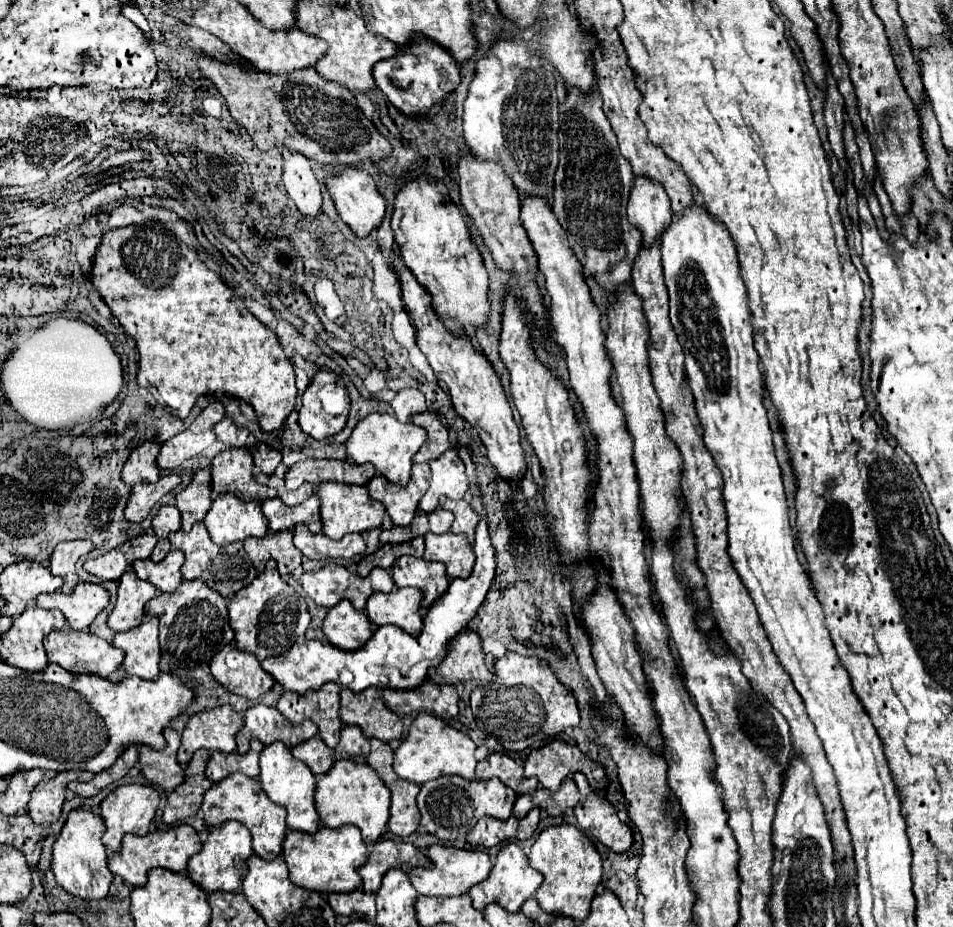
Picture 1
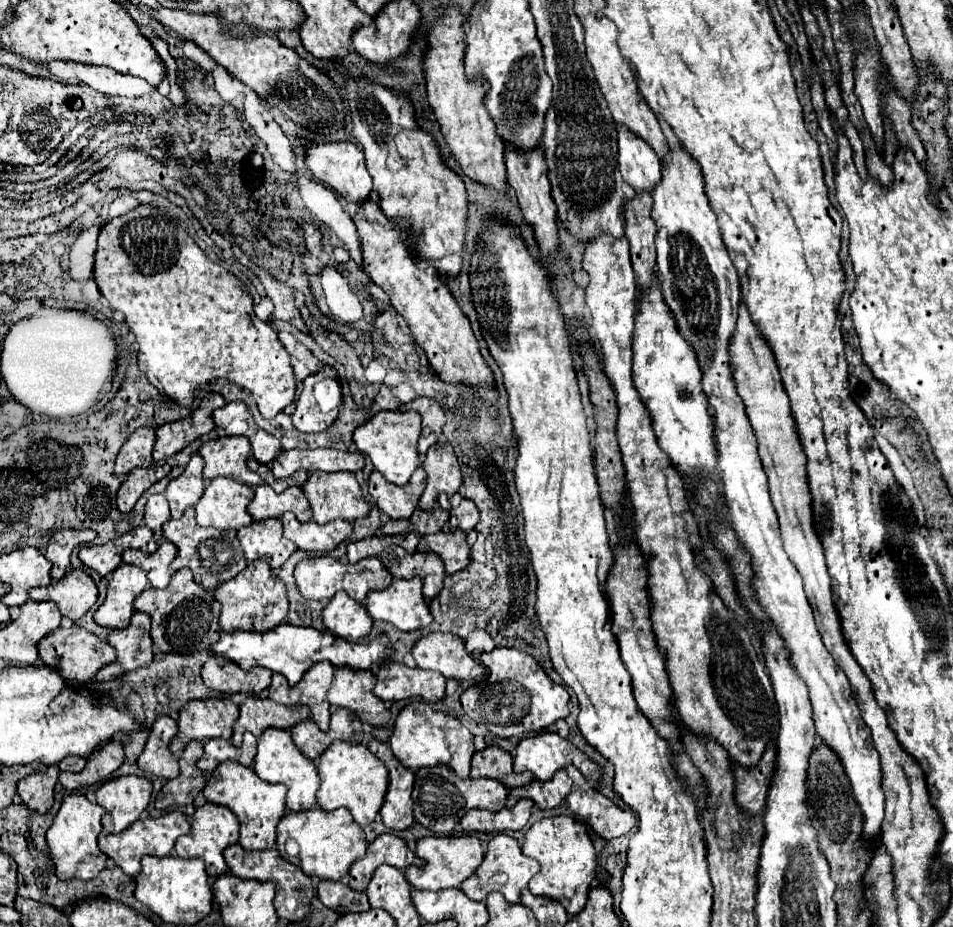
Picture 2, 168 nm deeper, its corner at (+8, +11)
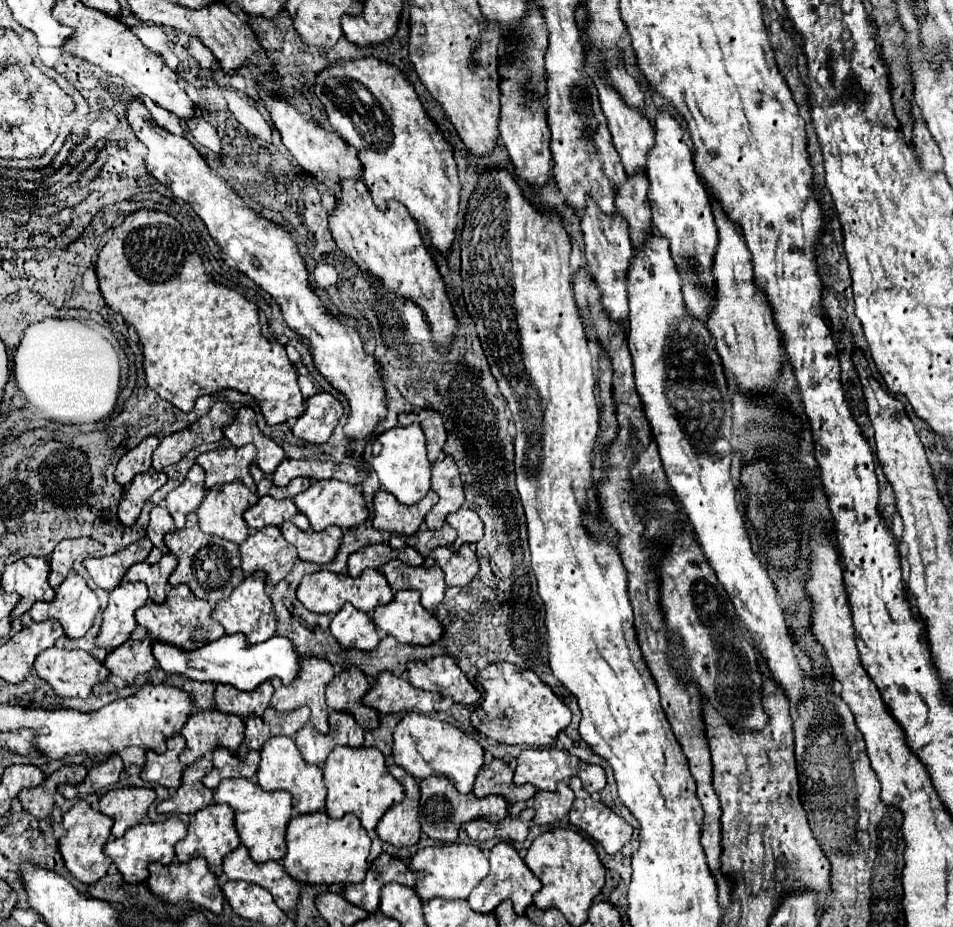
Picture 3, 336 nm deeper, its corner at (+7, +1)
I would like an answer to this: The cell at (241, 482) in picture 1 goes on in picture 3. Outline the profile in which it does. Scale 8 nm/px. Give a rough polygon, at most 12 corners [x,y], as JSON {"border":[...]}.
{"border":[[228,447],[198,455],[212,485],[240,481],[256,491],[248,471],[256,447]]}

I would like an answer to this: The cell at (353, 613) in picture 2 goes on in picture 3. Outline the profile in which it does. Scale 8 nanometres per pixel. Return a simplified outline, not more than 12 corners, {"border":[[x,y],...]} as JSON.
{"border":[[354,605],[334,615],[332,635],[346,649],[372,651],[374,621]]}

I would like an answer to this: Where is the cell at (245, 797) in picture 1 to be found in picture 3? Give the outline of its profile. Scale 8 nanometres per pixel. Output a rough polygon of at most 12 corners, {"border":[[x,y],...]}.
{"border":[[252,779],[220,781],[216,803],[258,863],[286,855],[292,795]]}

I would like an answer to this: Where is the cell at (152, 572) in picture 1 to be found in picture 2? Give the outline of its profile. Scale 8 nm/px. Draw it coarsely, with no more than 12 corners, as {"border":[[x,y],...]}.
{"border":[[161,541],[155,553],[127,549],[123,561],[147,573],[153,587],[163,589],[171,579],[177,547]]}

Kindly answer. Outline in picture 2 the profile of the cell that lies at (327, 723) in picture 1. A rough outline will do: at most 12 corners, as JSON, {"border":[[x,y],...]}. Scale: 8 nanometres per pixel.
{"border":[[315,663],[291,687],[273,675],[269,699],[307,705],[321,731],[329,729],[331,663]]}

